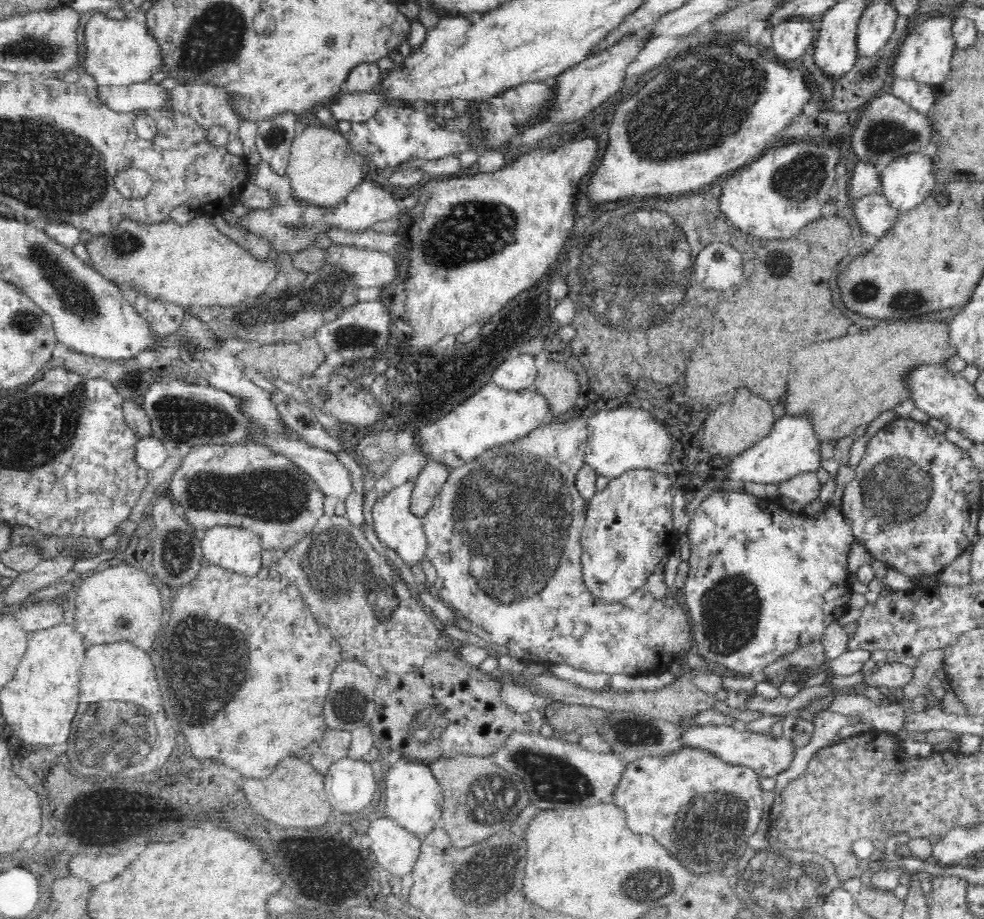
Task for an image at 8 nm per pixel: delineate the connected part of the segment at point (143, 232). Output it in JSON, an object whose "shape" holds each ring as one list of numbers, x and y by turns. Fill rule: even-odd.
{"shape":[[197,214,193,220,183,226,170,219,154,224,122,219,110,234,92,238,87,244,87,253,93,263,92,268,102,277,187,309,197,306,218,309,233,307,248,300,257,299,275,284,282,282,282,279,276,278,278,260,254,259,252,254,238,246,234,240,226,238,214,224,210,223,208,217]]}

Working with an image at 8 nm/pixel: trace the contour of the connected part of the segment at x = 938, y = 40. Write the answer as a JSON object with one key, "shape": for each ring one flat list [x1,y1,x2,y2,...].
{"shape":[[950,14,940,17,929,18,922,21,922,24,911,25,914,30,904,36,903,42,899,46,898,55,894,59,894,74,892,78,909,78,926,84,942,84,950,74,956,41,952,30,955,18]]}

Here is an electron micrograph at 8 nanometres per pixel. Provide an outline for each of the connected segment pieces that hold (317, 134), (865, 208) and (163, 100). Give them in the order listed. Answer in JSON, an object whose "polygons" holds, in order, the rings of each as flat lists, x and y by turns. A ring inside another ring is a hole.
{"polygons":[[[315,126,299,129,289,151,289,162,285,175,290,179,293,195,315,207,334,207,350,195,367,177,354,160,354,150,348,144,346,135,336,128]],[[880,191,861,197,855,206,853,214,862,232,879,238,889,233,898,215,903,213,894,209]],[[146,81,128,86,99,86,99,97,116,112,173,108,171,90]]]}

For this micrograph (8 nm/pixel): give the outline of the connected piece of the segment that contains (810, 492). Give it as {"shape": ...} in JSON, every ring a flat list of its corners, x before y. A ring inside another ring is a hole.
{"shape":[[808,471,790,477,784,482,780,482,778,492,780,492,781,499,786,502,796,502,800,504,807,504,818,498,821,490,820,483,818,483,817,473]]}

